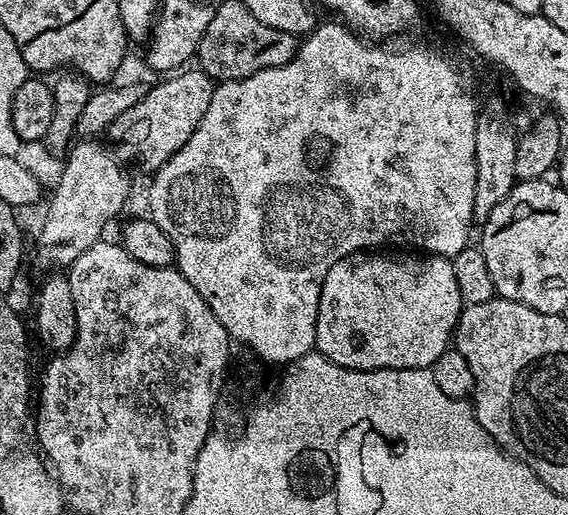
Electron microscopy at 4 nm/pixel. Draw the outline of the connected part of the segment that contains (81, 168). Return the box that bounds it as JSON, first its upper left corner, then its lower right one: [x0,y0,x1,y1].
[37,141,129,268]

